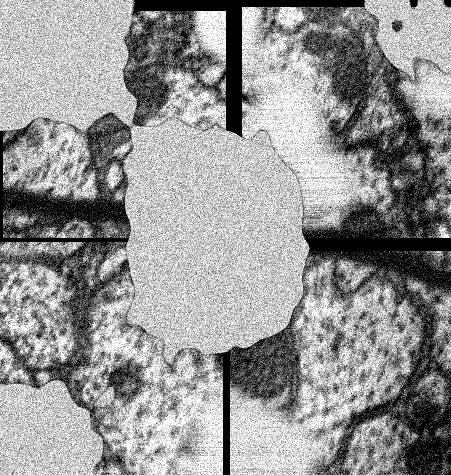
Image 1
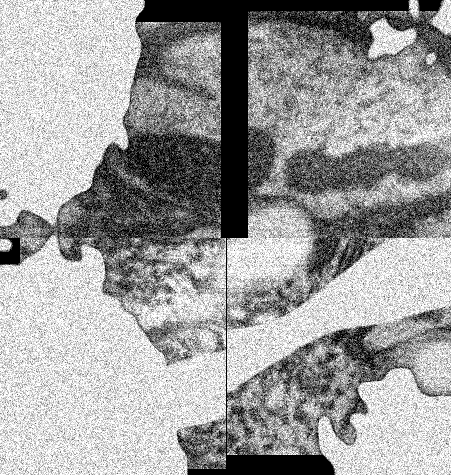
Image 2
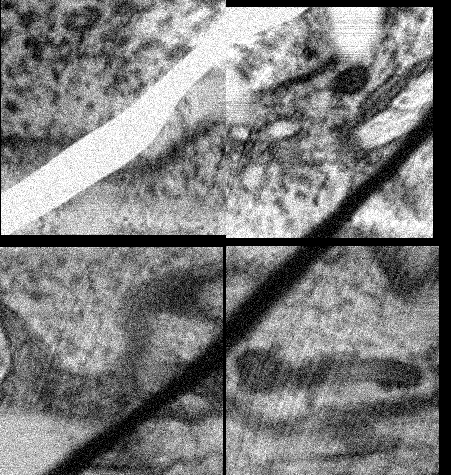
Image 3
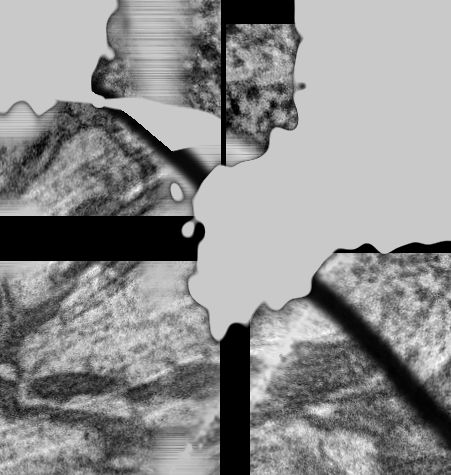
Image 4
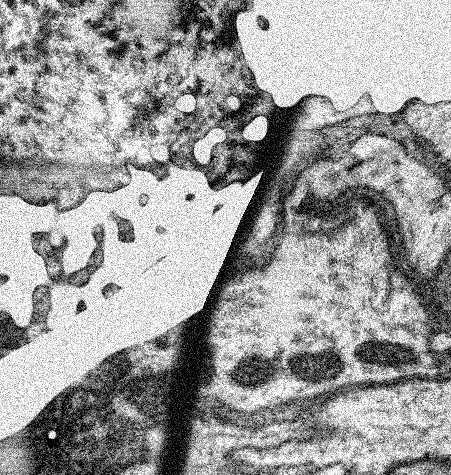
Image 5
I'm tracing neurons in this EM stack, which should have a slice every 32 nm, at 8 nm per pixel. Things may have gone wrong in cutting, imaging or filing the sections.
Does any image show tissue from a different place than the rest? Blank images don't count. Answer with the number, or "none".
1

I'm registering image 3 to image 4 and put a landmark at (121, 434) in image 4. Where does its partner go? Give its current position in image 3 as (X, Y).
(324, 420)

